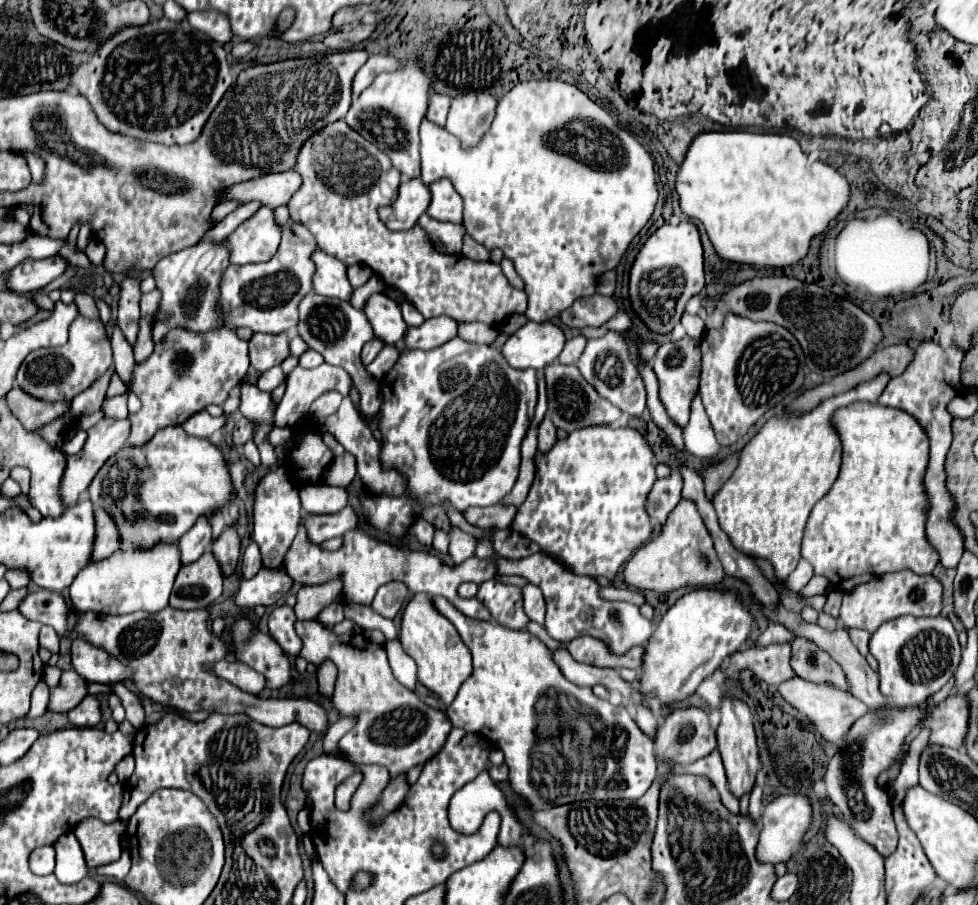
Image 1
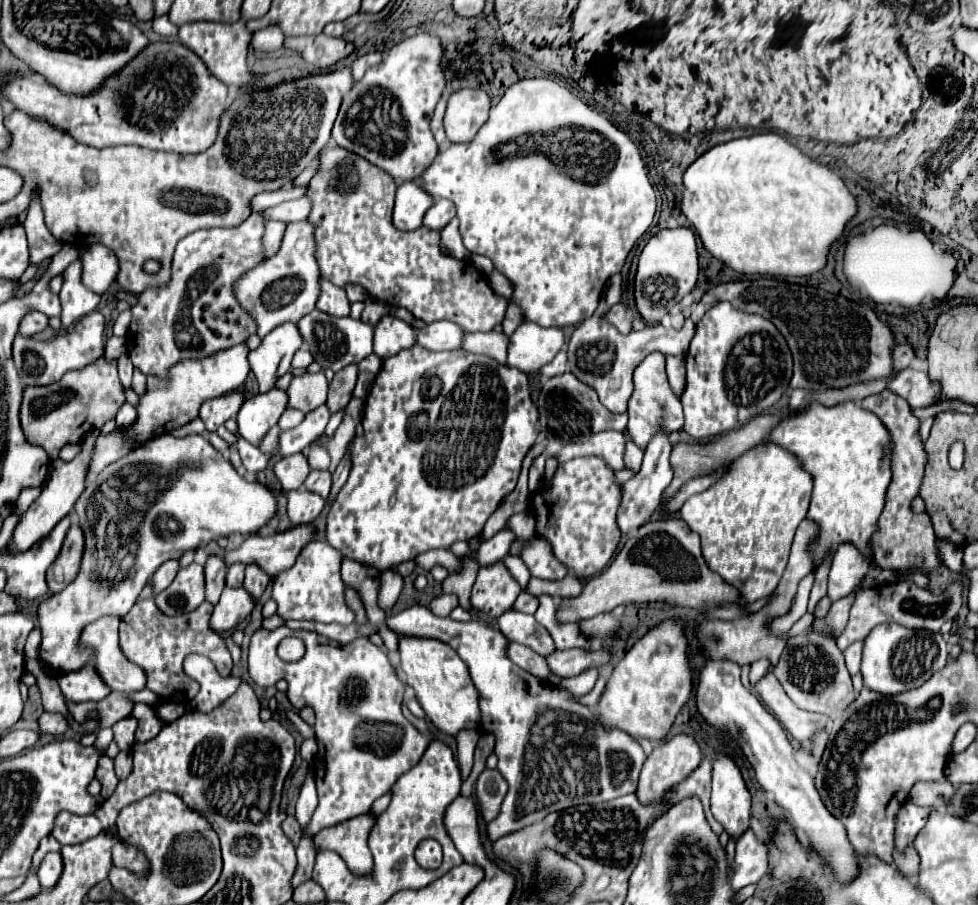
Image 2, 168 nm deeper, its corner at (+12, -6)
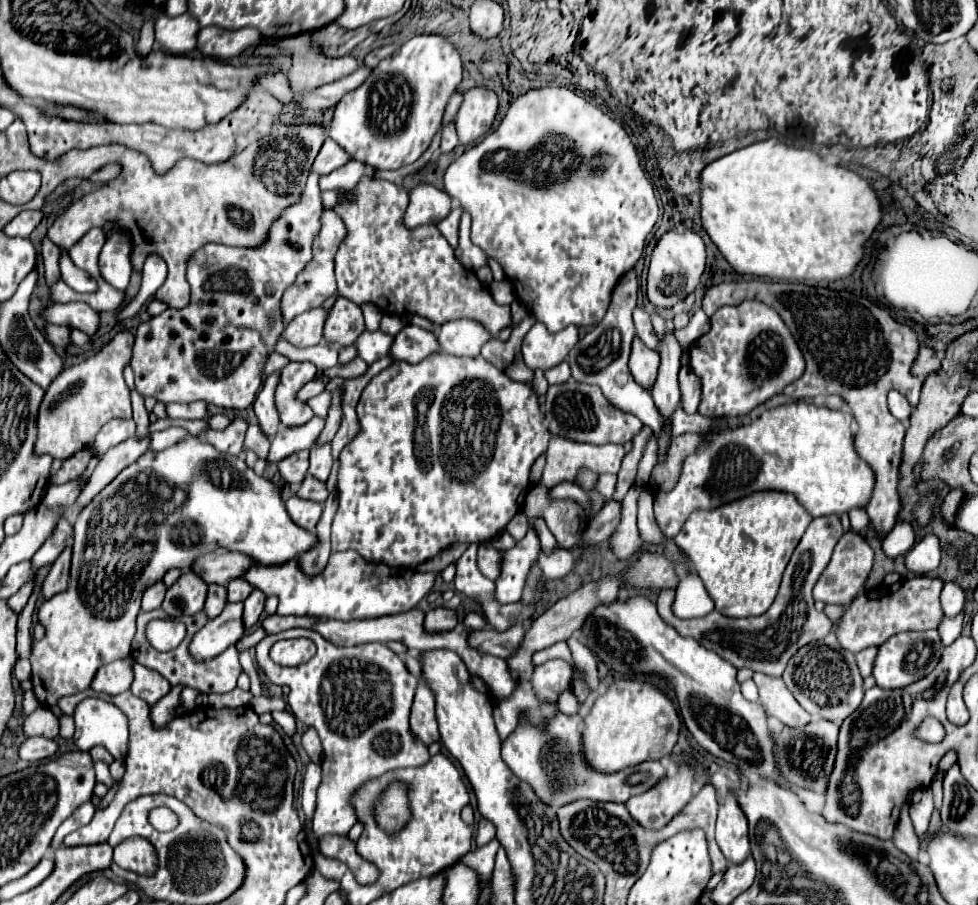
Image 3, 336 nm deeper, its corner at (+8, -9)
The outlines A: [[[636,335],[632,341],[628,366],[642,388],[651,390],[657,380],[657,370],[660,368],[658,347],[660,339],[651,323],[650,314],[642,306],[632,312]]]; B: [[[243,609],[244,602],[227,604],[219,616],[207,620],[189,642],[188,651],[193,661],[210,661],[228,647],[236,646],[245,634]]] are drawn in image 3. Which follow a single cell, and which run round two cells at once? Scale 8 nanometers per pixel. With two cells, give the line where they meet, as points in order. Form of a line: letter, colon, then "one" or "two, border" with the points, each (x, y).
A: two, border (636, 333), (646, 346), (657, 350)
B: one

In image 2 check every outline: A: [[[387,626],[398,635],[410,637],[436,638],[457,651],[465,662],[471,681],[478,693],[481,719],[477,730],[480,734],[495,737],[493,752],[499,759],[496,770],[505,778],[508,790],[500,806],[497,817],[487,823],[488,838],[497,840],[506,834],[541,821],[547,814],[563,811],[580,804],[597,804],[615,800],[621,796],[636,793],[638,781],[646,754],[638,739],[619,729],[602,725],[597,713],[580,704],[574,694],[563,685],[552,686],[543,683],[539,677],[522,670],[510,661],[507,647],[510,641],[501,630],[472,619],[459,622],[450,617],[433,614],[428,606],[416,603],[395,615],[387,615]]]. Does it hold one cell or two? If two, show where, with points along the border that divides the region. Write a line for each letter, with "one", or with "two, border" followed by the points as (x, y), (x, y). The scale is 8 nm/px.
A: one

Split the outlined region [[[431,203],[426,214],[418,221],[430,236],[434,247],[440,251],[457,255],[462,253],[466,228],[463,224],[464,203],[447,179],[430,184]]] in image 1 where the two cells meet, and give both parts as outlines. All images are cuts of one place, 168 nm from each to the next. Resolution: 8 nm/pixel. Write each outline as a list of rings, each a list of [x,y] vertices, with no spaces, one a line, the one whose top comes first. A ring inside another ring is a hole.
[[[447,179],[430,184],[431,203],[427,215],[440,222],[463,223],[464,203],[462,196],[455,191],[453,184]]]
[[[426,213],[420,216],[418,225],[425,229],[434,243],[434,247],[440,251],[451,255],[462,253],[464,236],[467,234],[463,223],[440,222]]]

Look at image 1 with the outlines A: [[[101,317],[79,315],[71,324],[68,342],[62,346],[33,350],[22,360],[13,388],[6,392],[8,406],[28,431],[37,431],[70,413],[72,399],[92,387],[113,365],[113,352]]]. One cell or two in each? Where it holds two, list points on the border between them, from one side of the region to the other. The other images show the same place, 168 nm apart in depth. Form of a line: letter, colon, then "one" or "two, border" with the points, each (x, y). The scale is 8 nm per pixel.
A: two, border (14, 384), (40, 399), (71, 400)

